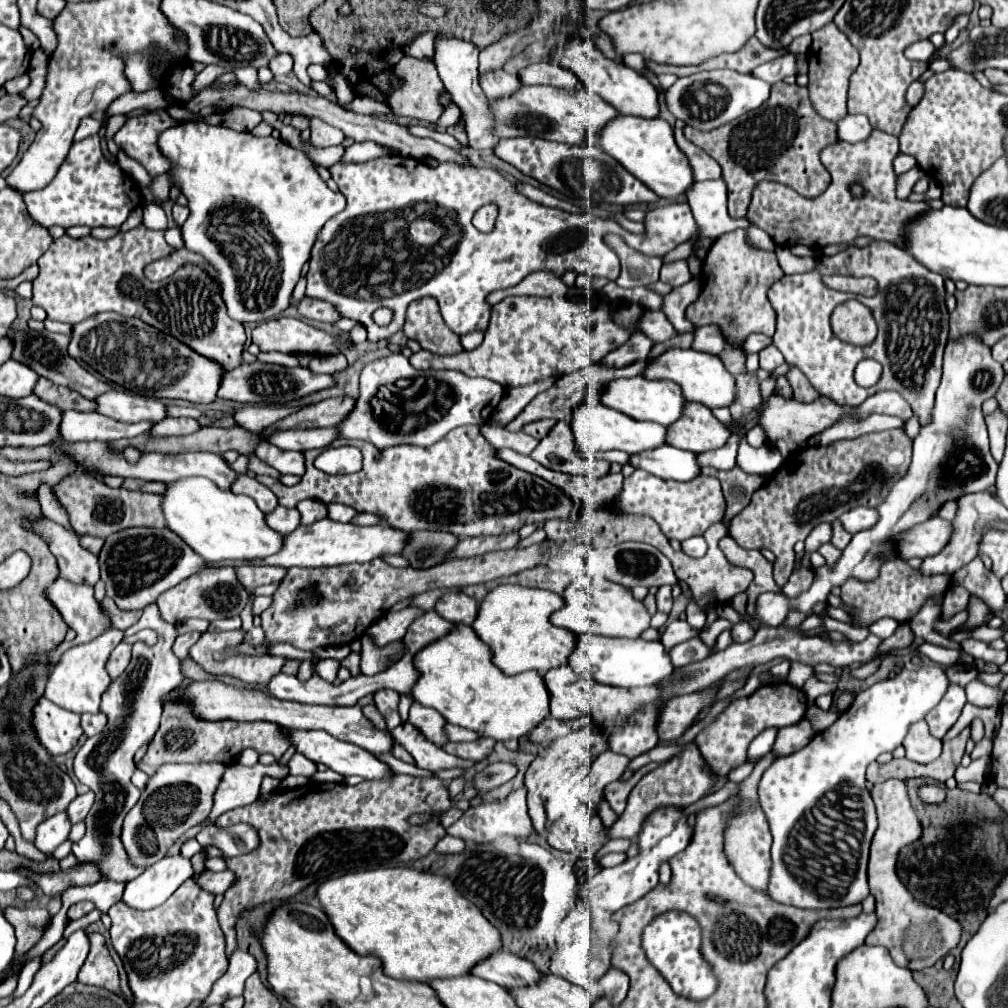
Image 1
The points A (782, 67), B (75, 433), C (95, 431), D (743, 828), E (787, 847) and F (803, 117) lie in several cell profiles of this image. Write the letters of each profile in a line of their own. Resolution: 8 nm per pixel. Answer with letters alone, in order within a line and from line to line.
A
B C
D
E
F

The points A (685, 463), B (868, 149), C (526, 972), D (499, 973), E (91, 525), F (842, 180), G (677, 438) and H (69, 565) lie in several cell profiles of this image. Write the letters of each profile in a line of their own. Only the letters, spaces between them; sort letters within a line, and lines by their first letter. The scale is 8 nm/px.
A
B F
C D
E
G
H

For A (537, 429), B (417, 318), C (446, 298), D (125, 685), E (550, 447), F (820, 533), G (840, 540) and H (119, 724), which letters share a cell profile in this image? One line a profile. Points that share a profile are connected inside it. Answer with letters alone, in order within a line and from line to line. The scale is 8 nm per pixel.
A
B
C
D H
E
F
G

